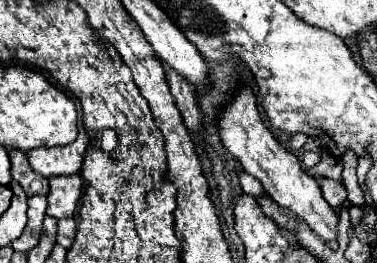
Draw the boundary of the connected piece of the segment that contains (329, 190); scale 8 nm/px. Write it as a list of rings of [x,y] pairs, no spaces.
[[[317,178],[319,182],[319,188],[323,190],[323,196],[325,200],[331,204],[331,206],[341,206],[345,200],[347,200],[347,190],[343,184],[331,180],[331,178]]]

